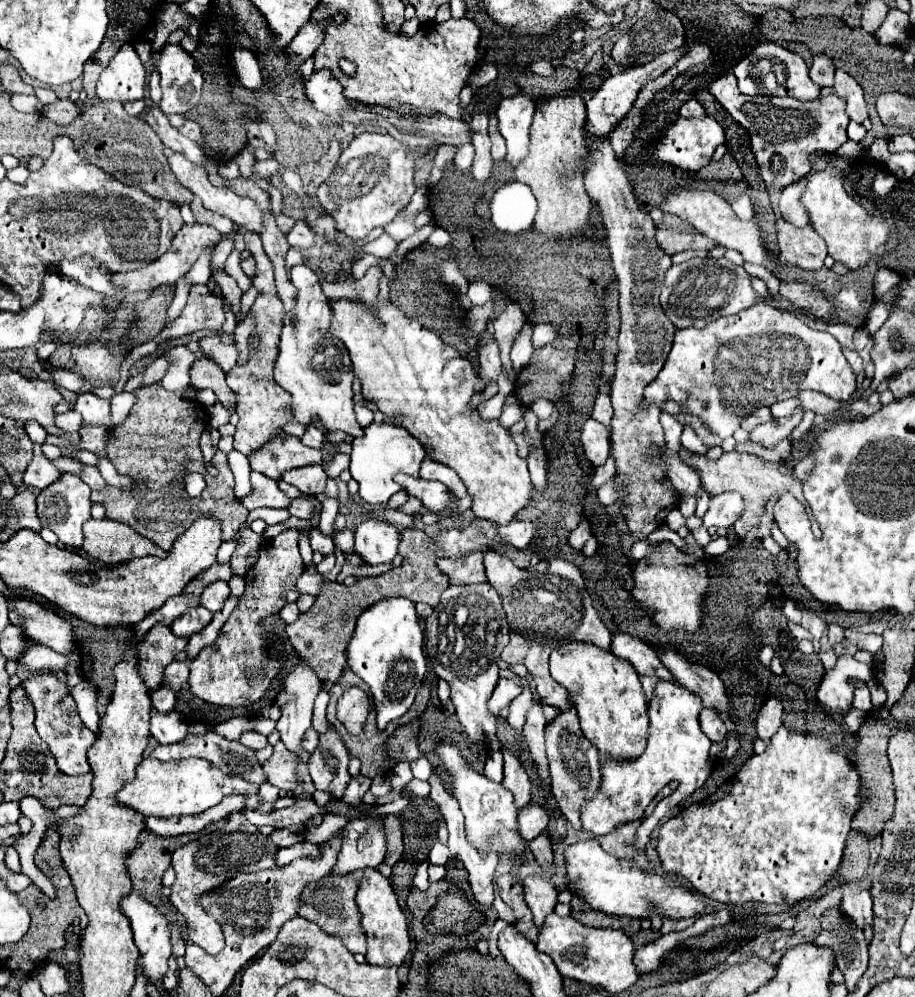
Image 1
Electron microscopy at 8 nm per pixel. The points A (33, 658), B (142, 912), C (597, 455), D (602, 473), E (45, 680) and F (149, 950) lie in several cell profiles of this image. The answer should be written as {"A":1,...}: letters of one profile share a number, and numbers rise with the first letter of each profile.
{"A":1,"B":2,"C":3,"D":4,"E":5,"F":2}

